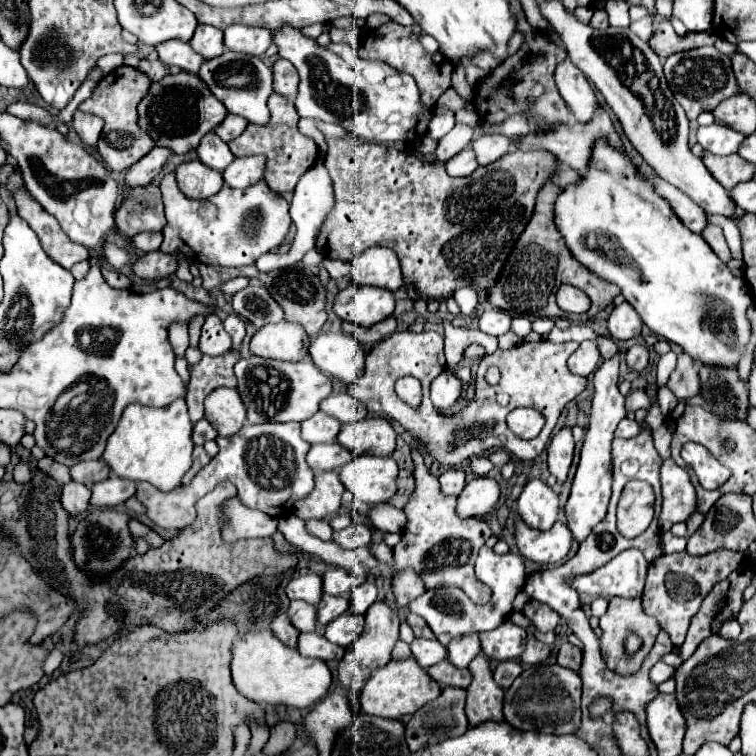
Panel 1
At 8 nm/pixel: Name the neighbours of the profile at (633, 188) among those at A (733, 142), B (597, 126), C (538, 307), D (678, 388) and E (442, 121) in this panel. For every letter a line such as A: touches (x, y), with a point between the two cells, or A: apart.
A: apart
B: touches (610, 146)
C: touches (571, 252)
D: touches (691, 358)
E: apart

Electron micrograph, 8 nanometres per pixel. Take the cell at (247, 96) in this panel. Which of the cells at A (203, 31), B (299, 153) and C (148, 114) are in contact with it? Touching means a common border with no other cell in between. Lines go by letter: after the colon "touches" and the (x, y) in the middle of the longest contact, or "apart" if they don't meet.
A: touches (215, 56)
B: touches (269, 114)
C: touches (212, 93)

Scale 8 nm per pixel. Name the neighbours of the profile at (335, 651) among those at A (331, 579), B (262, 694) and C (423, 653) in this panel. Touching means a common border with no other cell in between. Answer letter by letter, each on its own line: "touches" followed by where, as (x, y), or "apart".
A: apart
B: touches (309, 657)
C: apart

